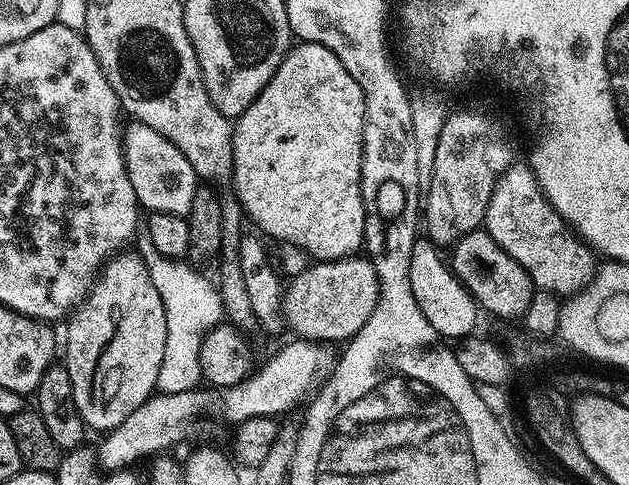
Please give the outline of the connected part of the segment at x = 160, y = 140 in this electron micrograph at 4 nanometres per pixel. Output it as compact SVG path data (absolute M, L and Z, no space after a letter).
M135 120L130 124L122 132L122 154L139 205L153 213L189 215L192 196L198 187L198 179L190 162L169 139L153 128Z

